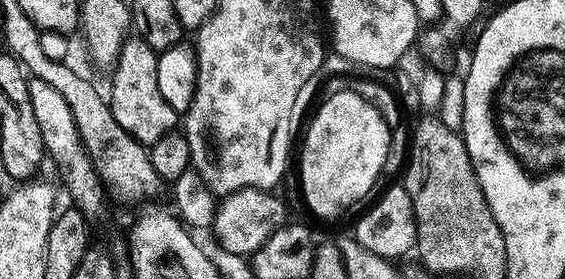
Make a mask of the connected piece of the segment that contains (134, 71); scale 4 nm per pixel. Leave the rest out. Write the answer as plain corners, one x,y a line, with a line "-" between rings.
137,37
127,38
122,52
118,55
118,62
113,64
114,84
110,87
110,95
108,91
108,102
112,117
116,117
116,121
120,125
120,129
124,129
130,134
137,143
149,145
160,141
165,135
171,134
175,130
174,127
179,126
179,112
172,109
172,105
168,105
168,101
164,101
164,97
160,97
160,85
156,85
156,65
158,64
159,52
154,51
147,45
143,39

